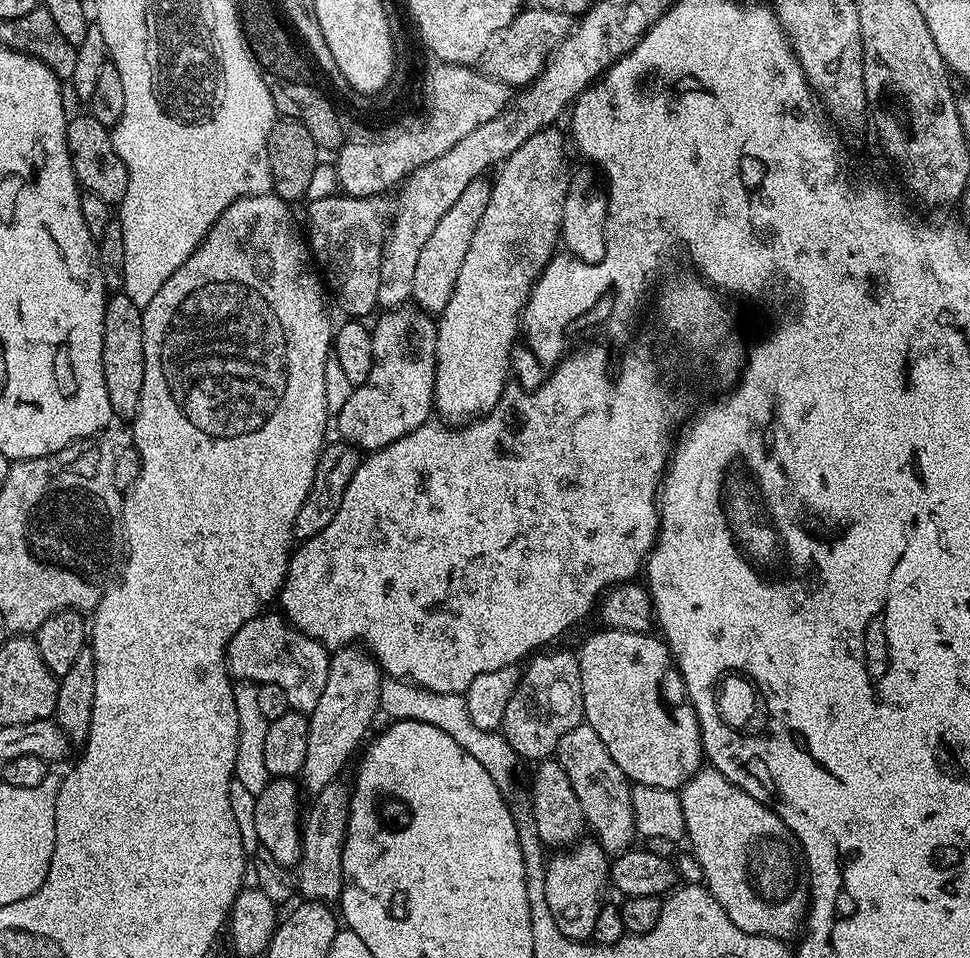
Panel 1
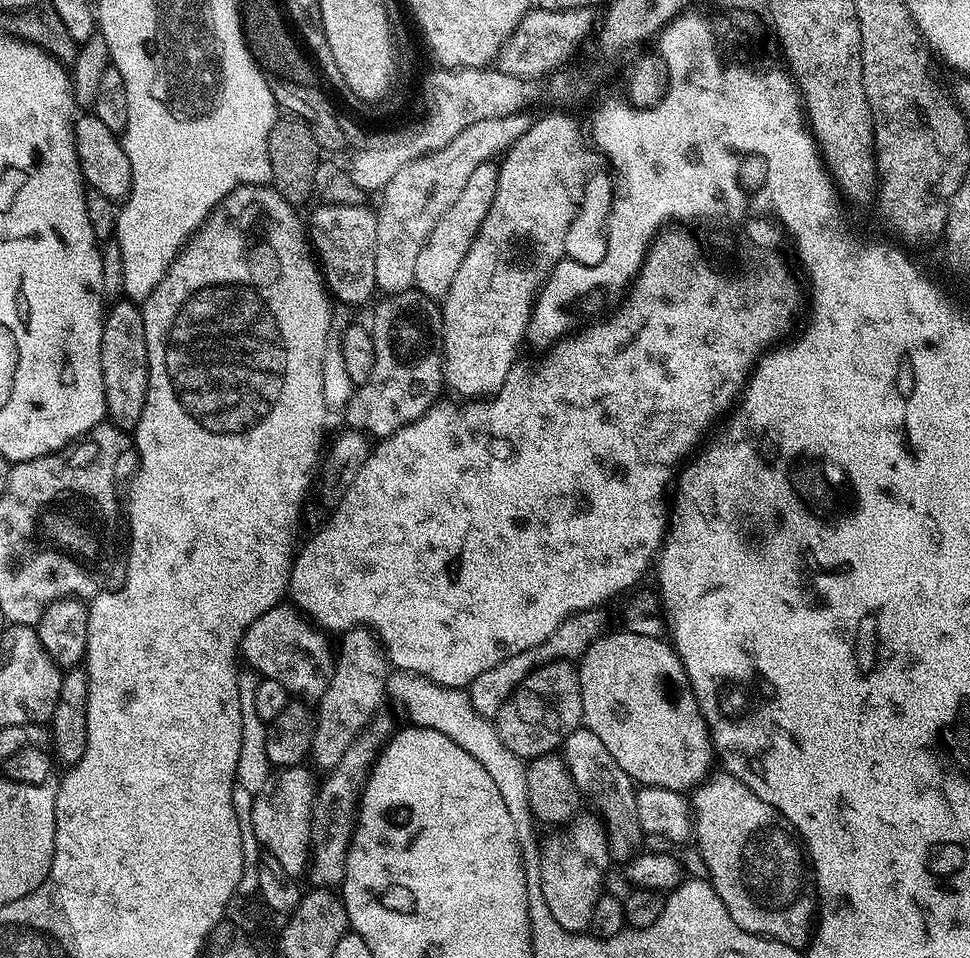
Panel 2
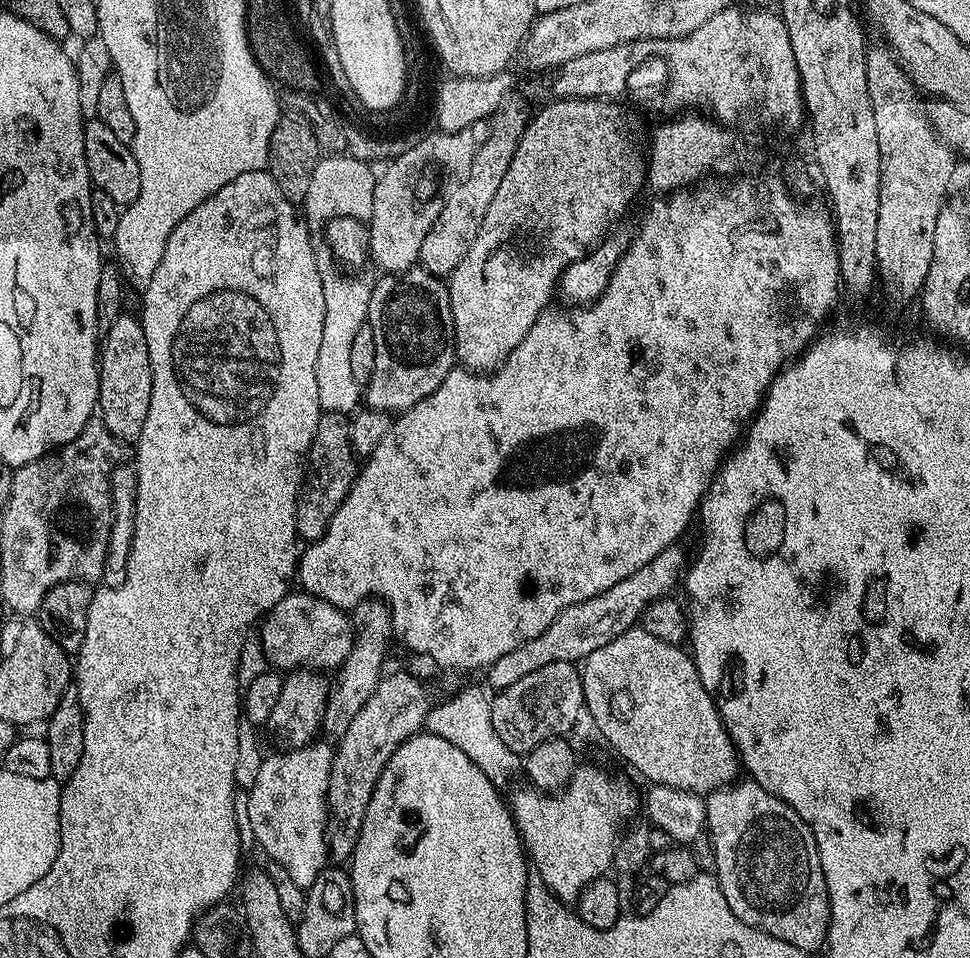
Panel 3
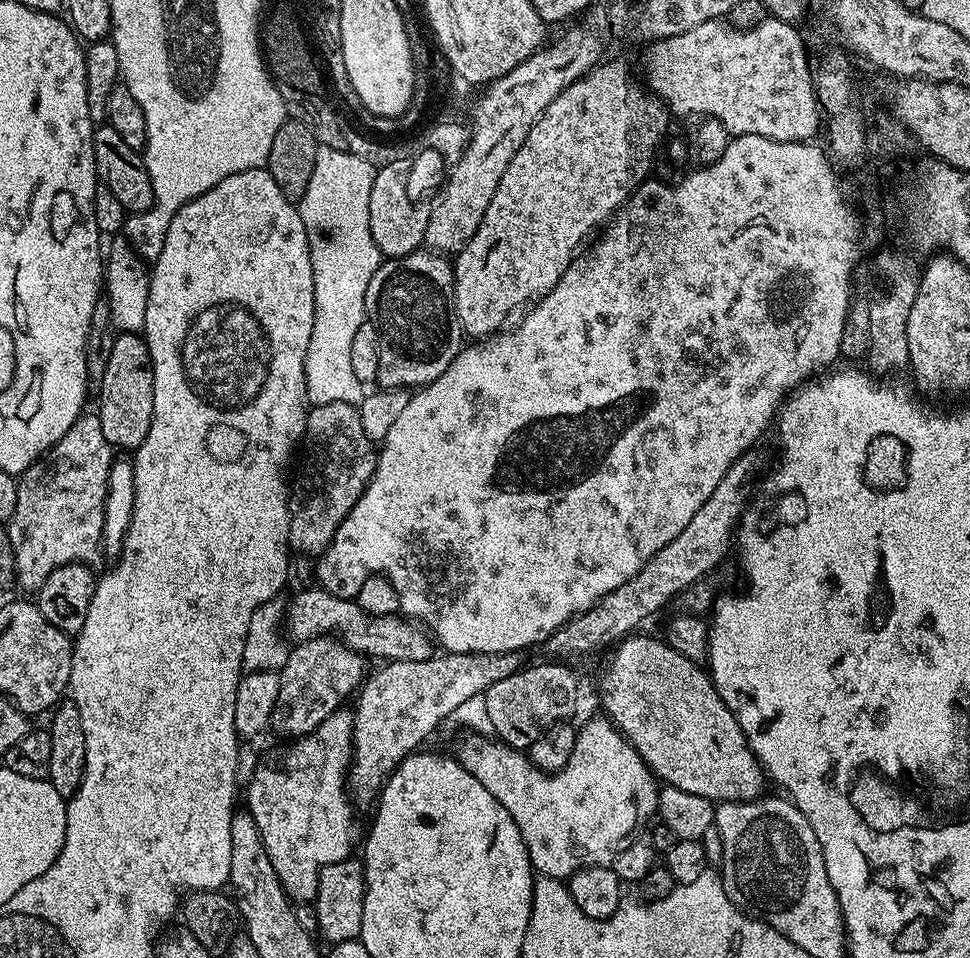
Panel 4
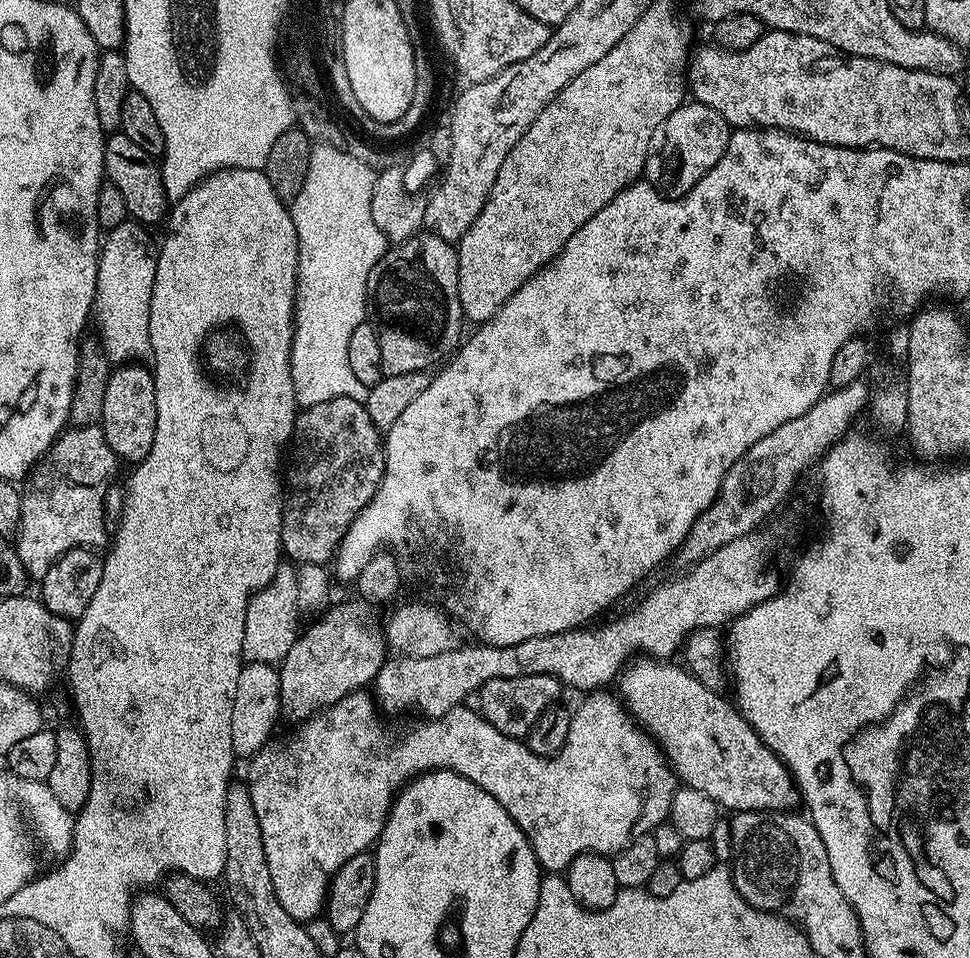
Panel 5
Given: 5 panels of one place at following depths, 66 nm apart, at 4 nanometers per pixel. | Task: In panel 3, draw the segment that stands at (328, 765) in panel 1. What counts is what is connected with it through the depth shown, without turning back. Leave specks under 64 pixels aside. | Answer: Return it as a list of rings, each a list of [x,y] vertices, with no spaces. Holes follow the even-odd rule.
[[[369,598],[357,604],[351,609],[350,619],[352,621],[352,649],[350,654],[340,663],[338,671],[335,673],[336,684],[331,685],[328,693],[328,705],[324,711],[323,731],[329,732],[333,738],[339,738],[346,734],[346,729],[350,727],[350,722],[354,722],[354,717],[362,706],[374,694],[374,690],[380,684],[385,675],[384,655],[387,654],[386,640],[393,637],[392,631],[392,611],[388,605],[379,598]]]

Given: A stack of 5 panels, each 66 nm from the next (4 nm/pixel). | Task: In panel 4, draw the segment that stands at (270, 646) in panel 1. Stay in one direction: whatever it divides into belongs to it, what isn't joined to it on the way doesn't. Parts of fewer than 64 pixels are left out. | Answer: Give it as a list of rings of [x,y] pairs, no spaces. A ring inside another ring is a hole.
[[[319,586],[304,588],[292,601],[286,604],[286,632],[293,636],[293,641],[313,640],[319,636],[333,636],[348,648],[353,648],[365,657],[377,656],[380,662],[393,660],[394,662],[422,662],[429,660],[434,654],[434,644],[429,633],[421,625],[405,618],[403,615],[395,616],[368,616],[356,605],[355,599],[343,600],[340,596],[330,594]]]

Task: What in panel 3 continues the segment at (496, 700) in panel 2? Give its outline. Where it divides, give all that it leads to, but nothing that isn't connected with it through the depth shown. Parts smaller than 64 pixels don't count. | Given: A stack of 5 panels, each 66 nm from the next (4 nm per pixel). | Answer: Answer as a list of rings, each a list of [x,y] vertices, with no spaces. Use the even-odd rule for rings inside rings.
[[[679,543],[671,544],[662,550],[662,554],[646,562],[642,570],[636,570],[630,574],[630,578],[624,578],[617,585],[610,586],[610,590],[602,590],[602,594],[586,598],[586,602],[566,606],[566,610],[562,610],[558,618],[554,618],[554,622],[550,622],[550,626],[538,634],[538,638],[530,638],[522,646],[510,650],[510,654],[502,654],[498,662],[488,665],[486,675],[489,686],[492,690],[512,686],[518,682],[518,678],[526,678],[526,674],[534,674],[534,670],[542,670],[542,666],[550,666],[554,662],[583,662],[590,654],[594,654],[594,650],[606,646],[606,642],[614,642],[618,634],[626,634],[626,630],[637,627],[645,610],[655,600],[672,596],[681,583],[690,556],[680,547]]]

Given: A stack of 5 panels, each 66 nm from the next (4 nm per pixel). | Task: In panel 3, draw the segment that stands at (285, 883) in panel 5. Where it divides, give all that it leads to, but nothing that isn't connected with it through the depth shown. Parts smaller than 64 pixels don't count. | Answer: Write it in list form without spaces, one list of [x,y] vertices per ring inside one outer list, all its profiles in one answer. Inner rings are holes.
[[[313,742],[305,746],[305,748],[290,748],[287,750],[273,751],[273,756],[265,755],[258,771],[258,778],[255,779],[252,788],[247,789],[249,796],[249,818],[250,826],[253,827],[254,838],[258,848],[265,852],[282,871],[288,875],[288,880],[292,884],[297,884],[300,890],[307,890],[314,882],[314,878],[329,863],[328,841],[328,783],[330,782],[330,770],[332,769],[333,745],[320,744],[321,742]],[[594,765],[577,767],[571,782],[559,794],[545,794],[531,786],[523,786],[510,796],[512,819],[524,842],[524,850],[531,867],[542,874],[542,882],[554,893],[561,904],[571,905],[580,899],[582,890],[600,876],[608,876],[613,867],[612,859],[625,823],[624,812],[632,808],[632,792],[624,780],[611,780]]]

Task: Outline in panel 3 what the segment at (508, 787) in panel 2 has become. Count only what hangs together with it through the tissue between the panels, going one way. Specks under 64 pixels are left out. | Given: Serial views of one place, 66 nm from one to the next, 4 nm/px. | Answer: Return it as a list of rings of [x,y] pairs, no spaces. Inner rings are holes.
[[[464,688],[457,696],[444,700],[441,704],[433,703],[424,719],[424,728],[433,732],[438,738],[446,738],[453,746],[458,746],[466,758],[470,758],[497,786],[504,786],[511,772],[519,773],[522,768],[521,757],[502,738],[498,738],[498,730],[494,730],[492,721],[492,701],[483,696],[476,688]]]

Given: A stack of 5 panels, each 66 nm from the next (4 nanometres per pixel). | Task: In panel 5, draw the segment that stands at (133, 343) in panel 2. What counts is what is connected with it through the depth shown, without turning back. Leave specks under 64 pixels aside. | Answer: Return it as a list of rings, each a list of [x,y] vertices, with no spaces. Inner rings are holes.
[[[126,362],[109,373],[99,422],[107,445],[118,458],[125,459],[129,464],[144,460],[153,446],[154,430],[157,429],[155,377],[145,365],[140,365],[138,362]]]

